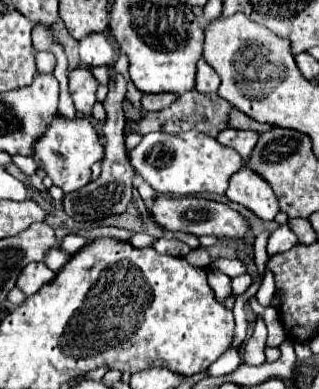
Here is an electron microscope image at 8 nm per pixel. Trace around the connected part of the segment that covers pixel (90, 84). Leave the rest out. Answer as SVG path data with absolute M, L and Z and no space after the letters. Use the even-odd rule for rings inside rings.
M74 68L68 74L68 80L70 80L70 94L76 104L76 110L84 116L90 116L92 106L96 102L98 80L94 78L94 74L88 68Z

